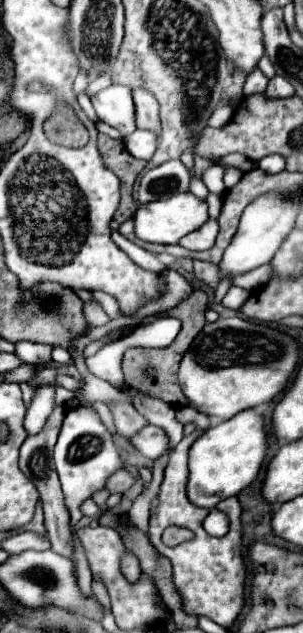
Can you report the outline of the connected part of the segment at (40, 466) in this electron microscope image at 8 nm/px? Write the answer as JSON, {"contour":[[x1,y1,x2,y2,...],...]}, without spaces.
{"contour":[[57,406,53,410,53,414,47,418,47,424,43,426,41,434,33,434,33,438,27,438,25,444,21,446,21,456,19,456,19,468,23,470,23,474,27,474,29,480,33,480,33,484,37,486,39,494,41,494,41,502,43,502,43,510,45,510,45,528,47,528,47,538,51,542,51,548,67,558,73,558,73,548,71,548,71,528,69,528,69,512,63,504,63,492,59,486,59,478,53,466,53,446,57,442,63,418,65,418,65,408]]}

